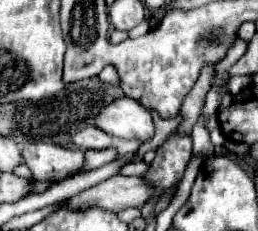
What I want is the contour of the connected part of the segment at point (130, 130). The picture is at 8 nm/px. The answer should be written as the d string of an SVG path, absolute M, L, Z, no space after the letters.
M130 97L116 99L96 117L96 127L120 139L138 139L140 145L154 137L154 119L146 107Z

